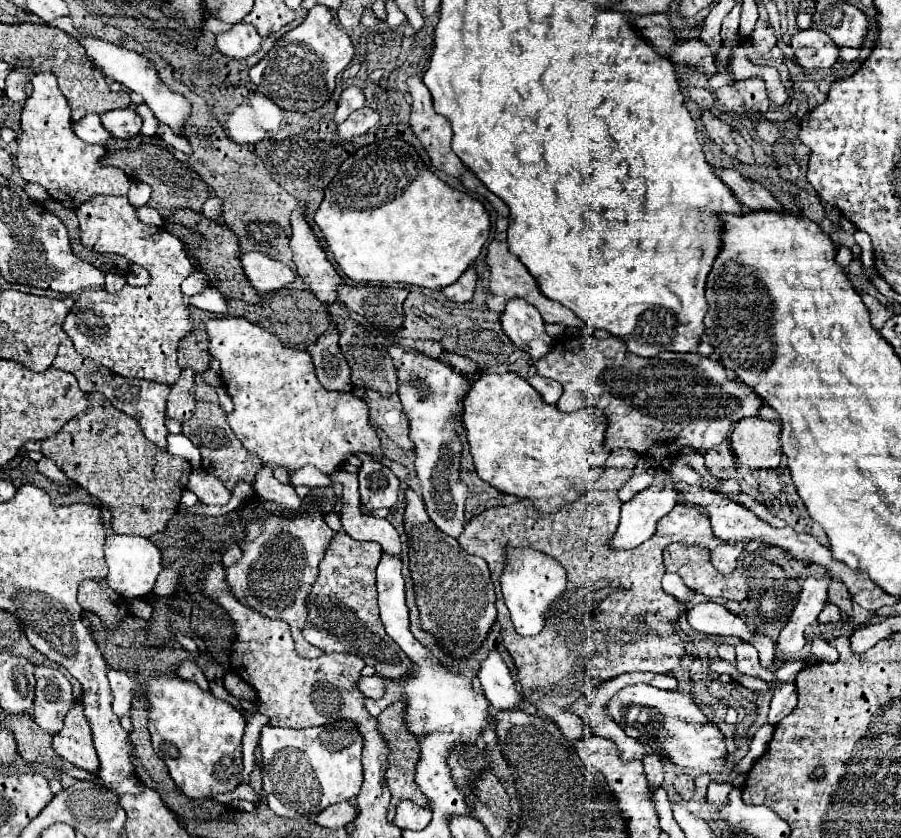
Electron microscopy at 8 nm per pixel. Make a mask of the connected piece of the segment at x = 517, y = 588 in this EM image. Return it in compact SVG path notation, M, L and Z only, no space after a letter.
M509 547L507 567L501 575L501 591L503 591L505 605L511 611L511 619L515 623L517 633L537 635L539 631L545 629L545 619L547 613L551 611L551 605L565 591L565 569L557 561L529 547Z

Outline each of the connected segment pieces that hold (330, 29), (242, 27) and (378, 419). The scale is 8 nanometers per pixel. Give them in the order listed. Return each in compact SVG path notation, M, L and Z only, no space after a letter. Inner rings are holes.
M315 5L307 11L301 25L287 31L275 41L267 55L251 67L249 77L263 95L273 99L279 107L291 111L313 111L321 107L335 89L335 79L341 73L341 45L353 45L349 35L341 35L331 9Z
M235 23L229 31L217 35L217 47L223 55L233 59L245 59L253 55L261 45L261 35L251 23Z
M365 391L363 399L367 401L371 409L371 423L383 429L383 433L395 441L401 449L413 451L413 441L407 435L407 417L401 411L401 403L397 395L391 397L381 397L377 391Z

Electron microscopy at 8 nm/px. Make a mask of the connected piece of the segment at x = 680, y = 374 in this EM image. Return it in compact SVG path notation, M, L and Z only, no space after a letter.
M563 337L553 349L537 359L537 373L549 379L555 379L563 385L563 395L557 401L561 411L577 411L583 407L597 407L607 415L607 431L605 431L605 447L613 449L633 449L635 453L643 453L655 459L665 459L681 451L681 447L691 449L711 449L719 445L733 423L743 417L759 415L763 407L763 399L739 379L727 377L723 365L711 357L699 353L673 353L663 351L657 357L639 357L627 351L625 341L619 337L595 339L595 337Z

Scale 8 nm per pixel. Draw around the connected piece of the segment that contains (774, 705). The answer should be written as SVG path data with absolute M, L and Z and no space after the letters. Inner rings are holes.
M779 683L779 687L775 689L775 697L771 701L771 711L769 711L769 717L767 721L771 725L775 725L777 721L781 721L785 715L789 715L789 711L793 711L797 703L797 693L795 693L795 685L787 683Z

